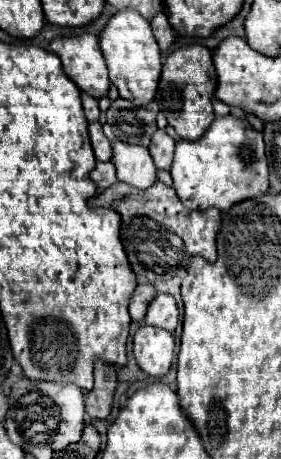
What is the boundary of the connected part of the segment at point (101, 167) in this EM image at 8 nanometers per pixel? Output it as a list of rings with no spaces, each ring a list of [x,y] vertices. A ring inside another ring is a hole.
[[[97,162],[97,166],[89,172],[89,178],[97,184],[97,190],[103,192],[105,188],[109,188],[111,184],[117,182],[117,176],[115,176],[115,168],[111,162]]]

